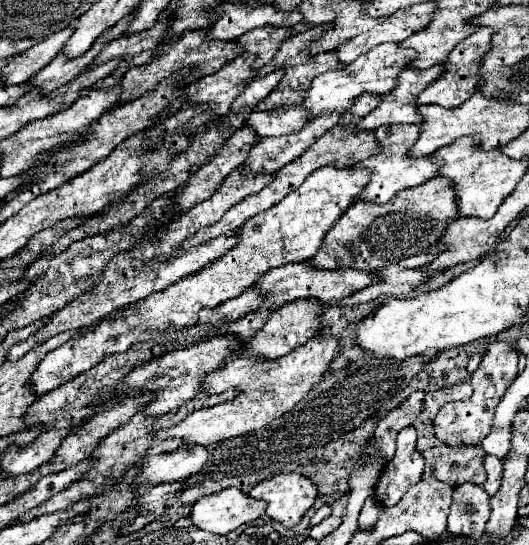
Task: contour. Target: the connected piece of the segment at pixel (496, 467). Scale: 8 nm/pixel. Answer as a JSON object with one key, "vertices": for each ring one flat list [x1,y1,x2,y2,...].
{"vertices":[[487,456,485,458,485,470,487,470,487,482,483,484,485,492,489,496,493,496,499,486,501,486,501,476,503,476,503,462,499,458,493,458,493,456]]}

